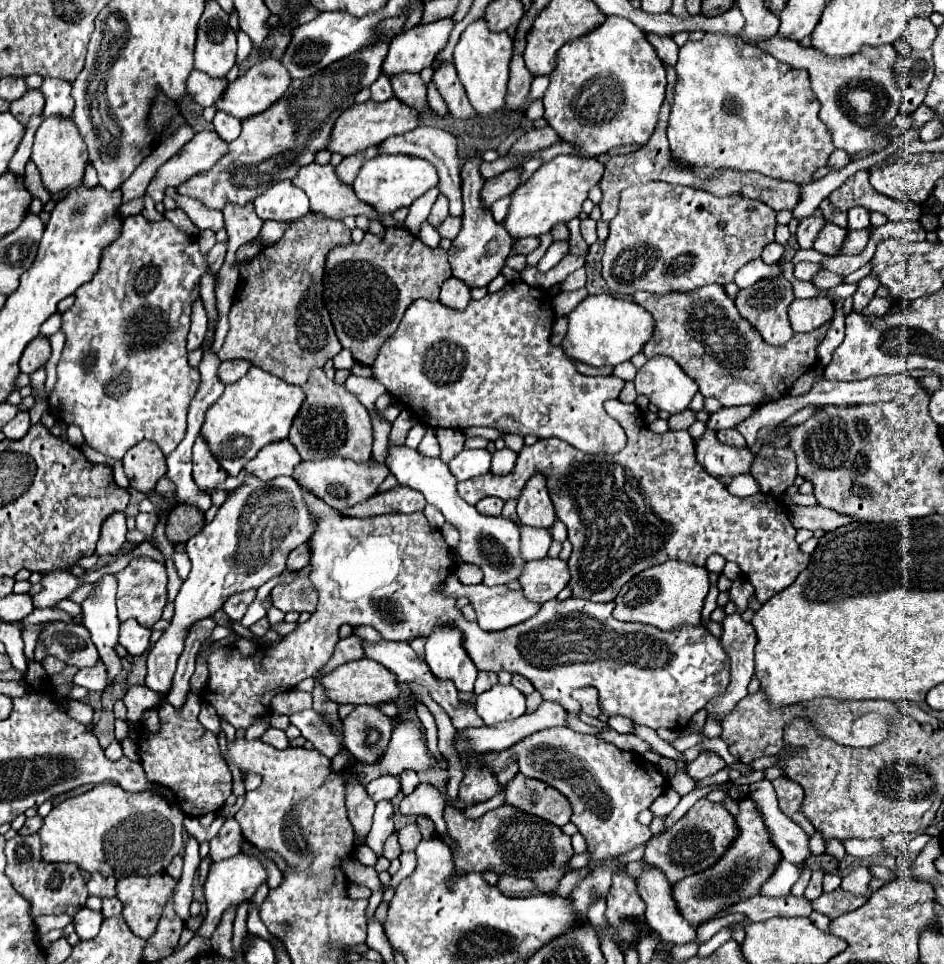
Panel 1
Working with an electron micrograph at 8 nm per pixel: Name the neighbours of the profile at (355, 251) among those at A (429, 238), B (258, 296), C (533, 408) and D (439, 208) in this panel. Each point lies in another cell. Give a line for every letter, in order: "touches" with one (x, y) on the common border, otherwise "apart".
A: touches (425, 243)
B: touches (323, 295)
C: touches (399, 323)
D: apart

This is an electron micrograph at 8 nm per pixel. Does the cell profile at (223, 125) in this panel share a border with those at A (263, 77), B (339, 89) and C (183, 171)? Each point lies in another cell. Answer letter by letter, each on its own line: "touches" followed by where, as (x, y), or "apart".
A: touches (229, 113)
B: touches (239, 134)
C: touches (220, 137)

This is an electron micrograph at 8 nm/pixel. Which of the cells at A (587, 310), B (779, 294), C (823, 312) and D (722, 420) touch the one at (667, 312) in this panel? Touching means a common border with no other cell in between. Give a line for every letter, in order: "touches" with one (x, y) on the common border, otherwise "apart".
A: touches (652, 318)
B: touches (757, 330)
C: touches (812, 329)
D: touches (740, 404)

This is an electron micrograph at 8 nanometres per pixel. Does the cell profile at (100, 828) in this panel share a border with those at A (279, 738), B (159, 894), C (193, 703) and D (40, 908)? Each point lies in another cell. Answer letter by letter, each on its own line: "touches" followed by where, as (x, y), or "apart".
A: apart
B: touches (141, 875)
C: touches (180, 807)
D: touches (54, 862)

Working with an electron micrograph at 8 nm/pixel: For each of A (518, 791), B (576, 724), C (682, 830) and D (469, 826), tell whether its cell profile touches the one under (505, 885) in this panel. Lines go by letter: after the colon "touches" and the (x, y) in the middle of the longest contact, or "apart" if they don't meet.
A: apart
B: apart
C: apart
D: touches (521, 876)

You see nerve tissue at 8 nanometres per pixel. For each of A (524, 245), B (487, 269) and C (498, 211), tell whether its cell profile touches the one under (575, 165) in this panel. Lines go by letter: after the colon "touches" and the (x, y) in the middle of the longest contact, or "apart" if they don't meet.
A: touches (526, 237)
B: touches (508, 231)
C: touches (508, 209)

